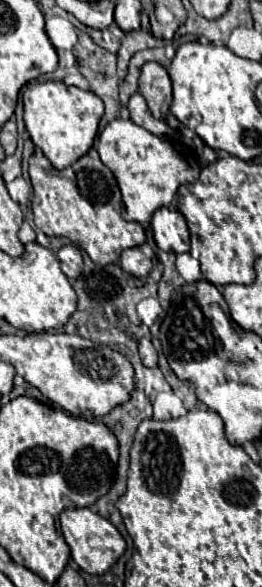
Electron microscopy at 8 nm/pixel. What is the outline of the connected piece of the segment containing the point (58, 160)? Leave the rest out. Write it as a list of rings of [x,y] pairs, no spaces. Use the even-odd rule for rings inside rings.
[[[35,82],[23,92],[25,126],[37,148],[49,158],[53,168],[63,170],[89,152],[97,136],[97,126],[103,116],[103,102],[89,90],[65,86],[63,82]]]

